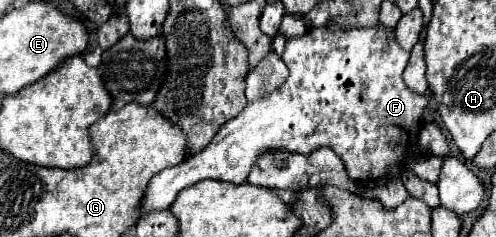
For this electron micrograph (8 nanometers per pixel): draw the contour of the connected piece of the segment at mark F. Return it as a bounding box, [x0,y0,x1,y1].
[142,24,430,214]

